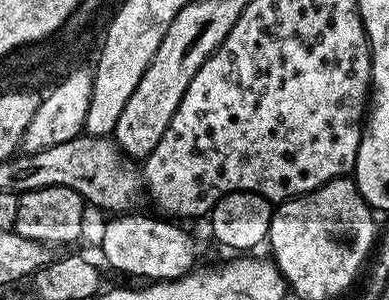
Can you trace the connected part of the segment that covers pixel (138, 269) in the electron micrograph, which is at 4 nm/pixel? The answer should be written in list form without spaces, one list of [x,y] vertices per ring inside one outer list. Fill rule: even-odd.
[[[115,215],[111,222],[103,229],[103,257],[119,272],[119,275],[145,275],[151,283],[157,281],[176,281],[178,277],[186,277],[188,273],[196,268],[195,265],[195,243],[185,230],[181,229],[180,224],[174,223],[172,220],[164,219],[162,216],[155,217],[127,217],[131,215]]]

